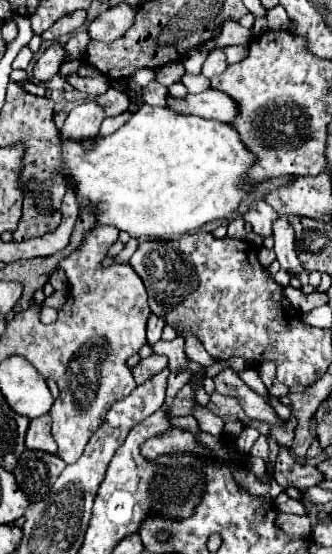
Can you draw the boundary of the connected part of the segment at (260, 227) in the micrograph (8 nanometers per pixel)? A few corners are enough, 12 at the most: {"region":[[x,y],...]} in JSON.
{"region":[[266,202],[252,206],[244,220],[254,234],[268,238],[278,214]]}

